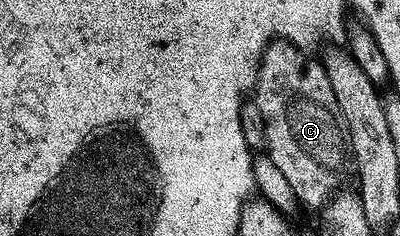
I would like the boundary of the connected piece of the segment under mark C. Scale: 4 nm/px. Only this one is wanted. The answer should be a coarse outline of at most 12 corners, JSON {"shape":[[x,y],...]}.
{"shape":[[274,40],[255,101],[302,207],[337,193],[347,135],[320,61]]}

